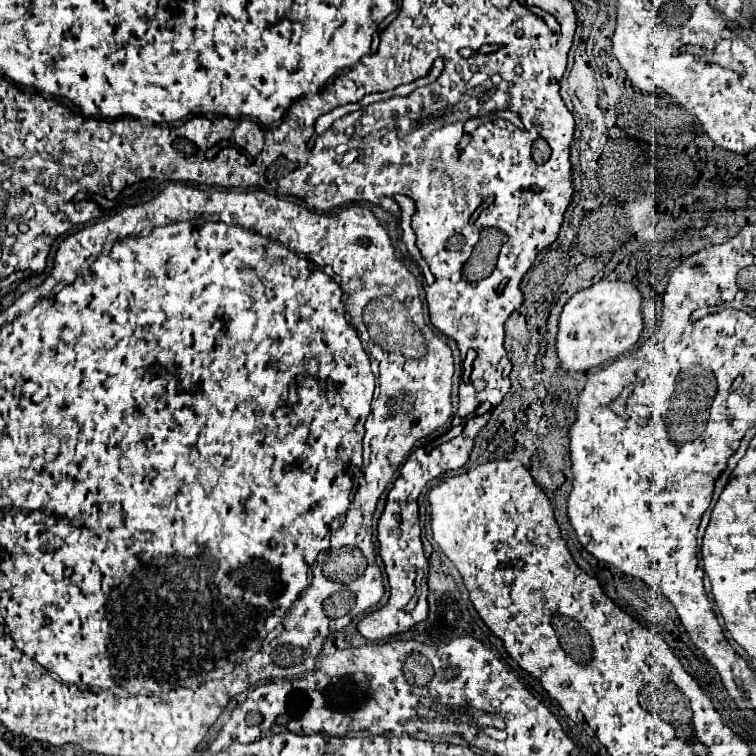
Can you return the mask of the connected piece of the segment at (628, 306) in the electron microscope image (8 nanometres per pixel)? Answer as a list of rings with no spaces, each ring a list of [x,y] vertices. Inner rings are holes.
[[[602,279],[578,291],[562,309],[556,353],[566,371],[586,371],[616,359],[634,347],[644,329],[642,295],[632,283]]]

